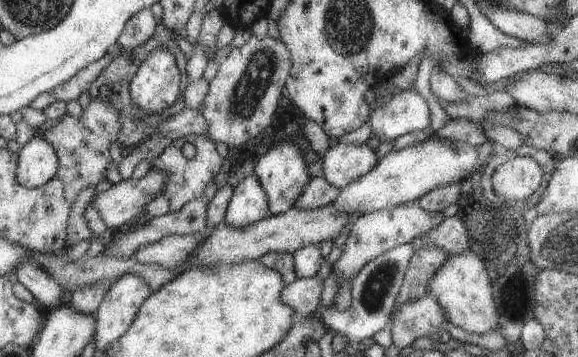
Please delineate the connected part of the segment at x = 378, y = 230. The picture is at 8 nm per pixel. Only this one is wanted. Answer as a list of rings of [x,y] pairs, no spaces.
[[[416,202],[358,216],[351,226],[342,256],[332,267],[340,282],[339,289],[347,280],[356,277],[370,260],[384,255],[395,247],[412,243],[415,237],[426,235],[430,230],[438,227],[445,218],[442,211],[424,211]]]

